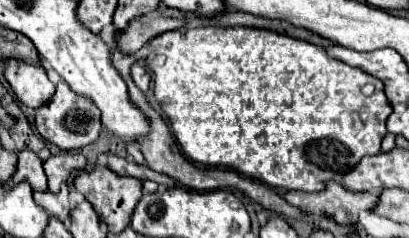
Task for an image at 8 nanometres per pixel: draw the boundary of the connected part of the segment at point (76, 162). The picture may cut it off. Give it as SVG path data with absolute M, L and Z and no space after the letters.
M76 153L52 155L44 163L44 171L46 171L46 177L48 177L48 191L58 193L62 183L66 183L68 177L74 171L84 171L84 167L86 167L86 157L84 155L76 155Z

